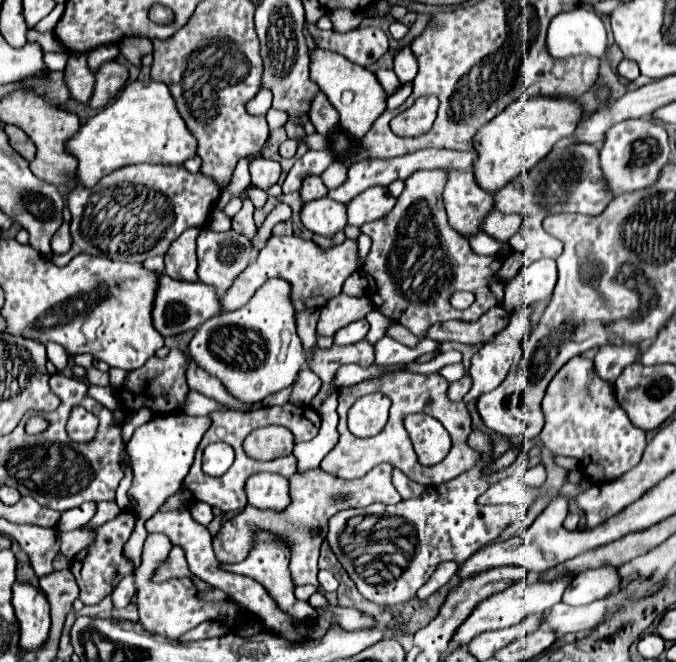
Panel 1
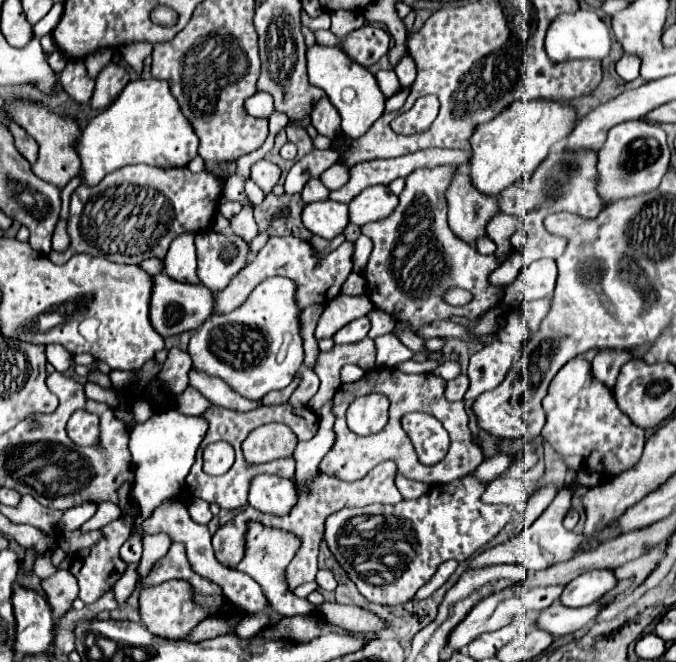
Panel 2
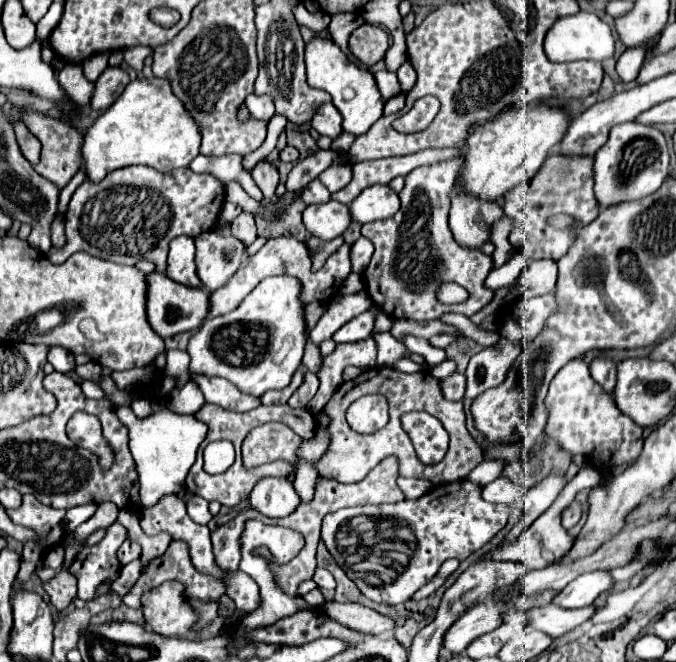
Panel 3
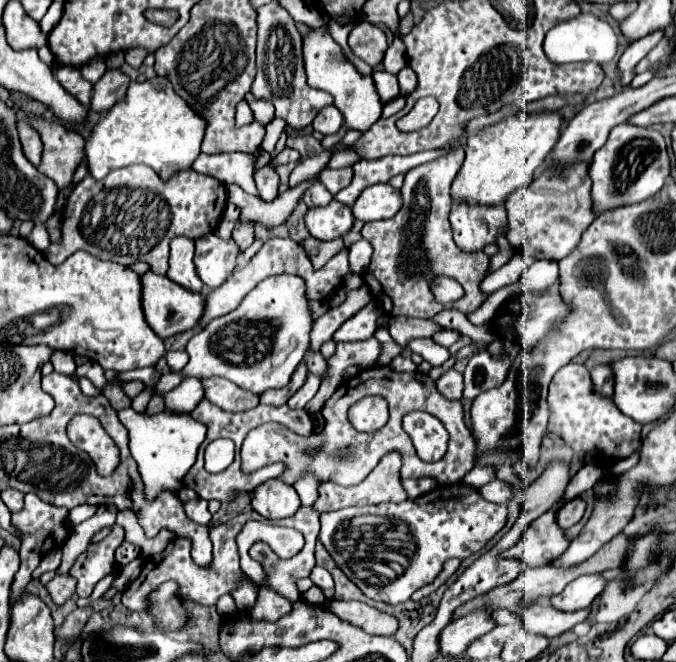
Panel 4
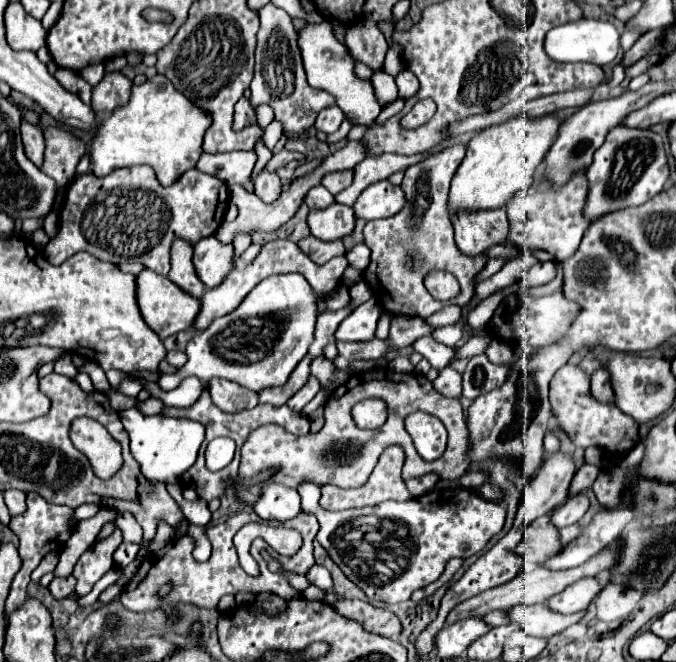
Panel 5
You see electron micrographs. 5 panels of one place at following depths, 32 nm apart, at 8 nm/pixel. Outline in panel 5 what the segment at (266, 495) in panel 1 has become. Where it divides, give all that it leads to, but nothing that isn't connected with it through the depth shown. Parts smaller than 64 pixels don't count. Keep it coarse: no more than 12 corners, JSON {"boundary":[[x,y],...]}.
{"boundary":[[268,484],[254,512],[262,520],[292,520],[300,494]]}

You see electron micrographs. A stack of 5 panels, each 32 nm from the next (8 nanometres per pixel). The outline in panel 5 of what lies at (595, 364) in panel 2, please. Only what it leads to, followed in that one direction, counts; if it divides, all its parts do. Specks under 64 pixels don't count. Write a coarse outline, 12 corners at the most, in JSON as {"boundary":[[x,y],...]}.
{"boundary":[[608,372],[592,374],[592,396],[598,402],[614,404]]}

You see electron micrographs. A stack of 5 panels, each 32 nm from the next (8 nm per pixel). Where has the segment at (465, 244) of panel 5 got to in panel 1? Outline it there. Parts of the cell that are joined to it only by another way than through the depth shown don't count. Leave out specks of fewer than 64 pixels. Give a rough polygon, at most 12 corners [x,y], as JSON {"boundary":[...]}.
{"boundary":[[450,170],[444,206],[450,226],[470,240],[494,210],[472,172]]}

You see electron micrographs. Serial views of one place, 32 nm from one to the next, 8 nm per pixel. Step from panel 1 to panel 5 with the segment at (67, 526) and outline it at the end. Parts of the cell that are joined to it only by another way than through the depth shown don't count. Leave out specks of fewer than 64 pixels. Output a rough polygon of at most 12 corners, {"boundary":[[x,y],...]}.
{"boundary":[[96,504],[78,506],[76,520],[86,520],[98,514]]}

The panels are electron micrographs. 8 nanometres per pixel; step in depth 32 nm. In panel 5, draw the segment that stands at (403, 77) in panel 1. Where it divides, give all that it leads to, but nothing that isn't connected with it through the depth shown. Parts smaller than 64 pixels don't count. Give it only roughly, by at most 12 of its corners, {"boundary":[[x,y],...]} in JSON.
{"boundary":[[408,70],[396,76],[398,98],[408,100],[420,90],[416,76]]}

